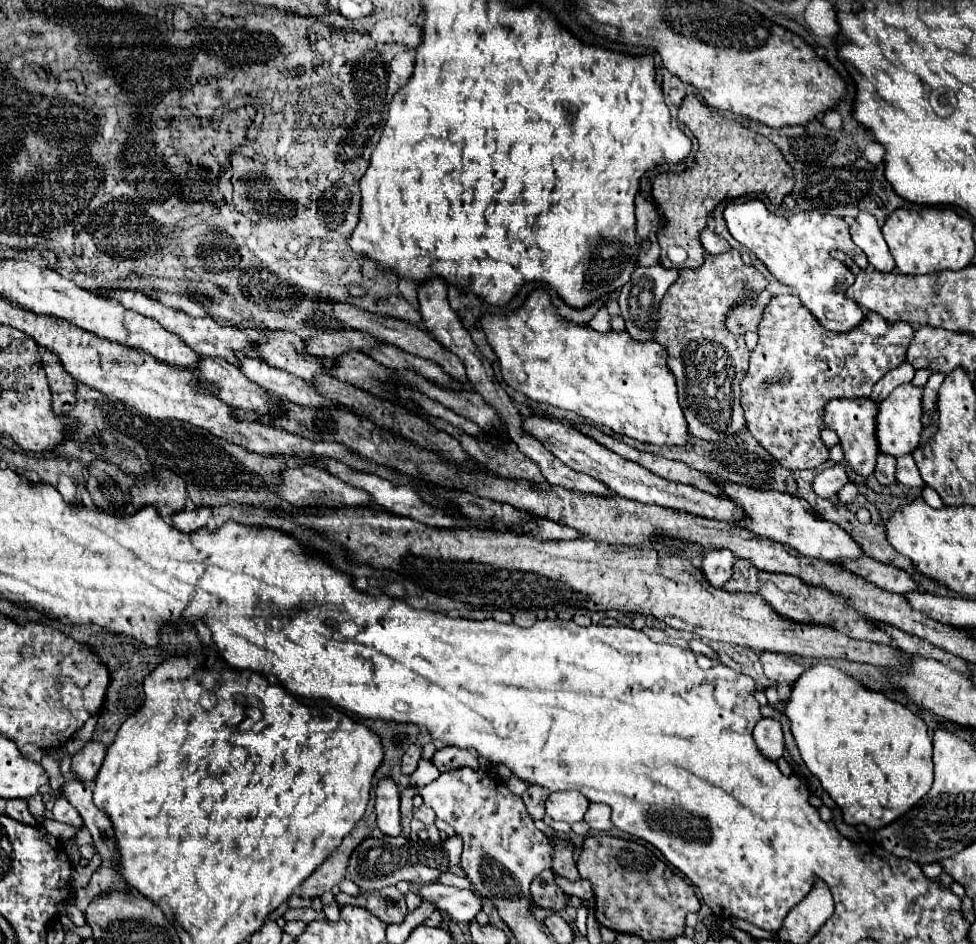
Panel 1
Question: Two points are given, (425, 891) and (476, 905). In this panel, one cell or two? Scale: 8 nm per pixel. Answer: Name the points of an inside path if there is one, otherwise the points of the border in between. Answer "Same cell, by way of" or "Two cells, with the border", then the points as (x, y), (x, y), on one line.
Same cell, by way of (454, 893)

